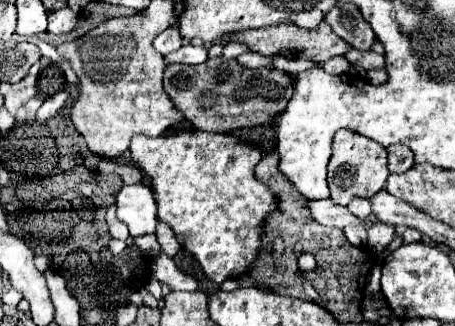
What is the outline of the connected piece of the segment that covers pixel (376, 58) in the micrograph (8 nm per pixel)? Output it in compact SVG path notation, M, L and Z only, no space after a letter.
M349 50L349 54L345 54L345 58L353 66L359 66L363 70L383 70L385 68L385 58L381 54L375 54L373 50L369 50L369 52Z

